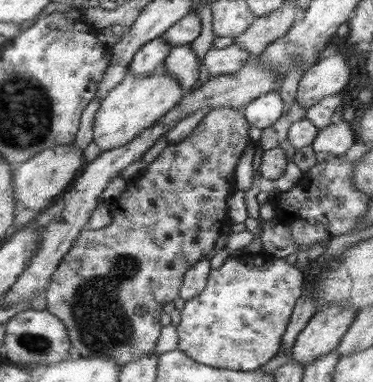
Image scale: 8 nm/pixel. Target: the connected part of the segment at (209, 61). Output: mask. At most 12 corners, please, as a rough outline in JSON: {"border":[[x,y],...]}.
{"border":[[239,44],[211,48],[209,78],[235,76],[251,58]]}

